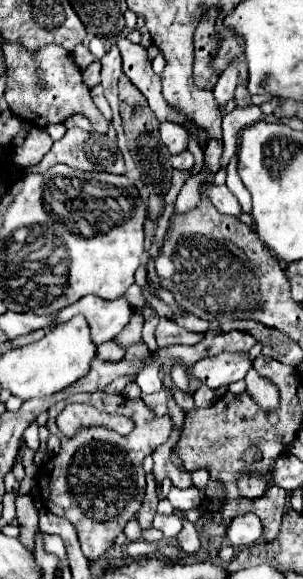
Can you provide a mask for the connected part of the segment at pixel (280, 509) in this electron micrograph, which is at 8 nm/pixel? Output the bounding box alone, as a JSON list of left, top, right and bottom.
[241,484,287,542]

